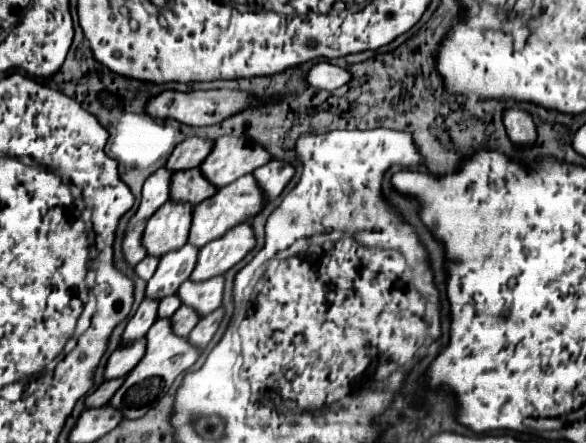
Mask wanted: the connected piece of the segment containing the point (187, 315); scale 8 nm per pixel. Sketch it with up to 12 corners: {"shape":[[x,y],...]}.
{"shape":[[182,305],[170,317],[172,331],[188,337],[192,327],[200,321],[196,311]]}

